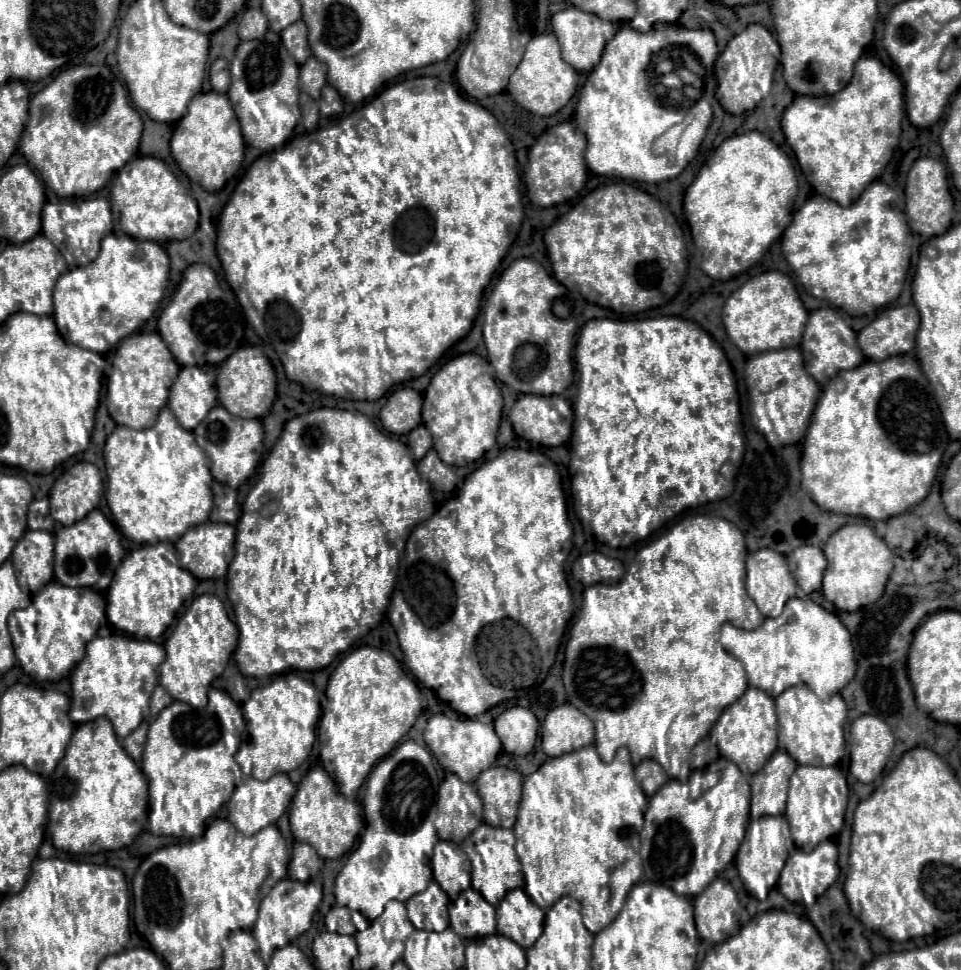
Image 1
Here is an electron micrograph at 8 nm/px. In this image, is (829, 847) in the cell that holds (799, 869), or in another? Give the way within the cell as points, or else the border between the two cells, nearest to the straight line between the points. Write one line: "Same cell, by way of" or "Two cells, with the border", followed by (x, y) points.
Same cell, by way of (804, 861)

